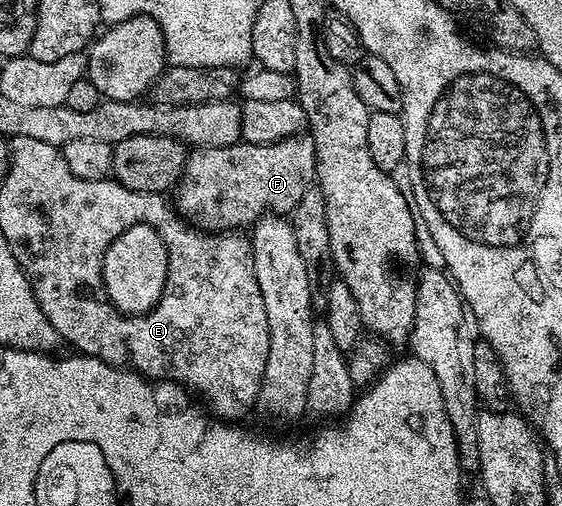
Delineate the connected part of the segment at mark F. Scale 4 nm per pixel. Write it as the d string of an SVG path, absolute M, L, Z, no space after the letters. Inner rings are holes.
M308 136L285 138L271 144L236 142L223 148L198 146L188 151L181 181L175 187L175 209L191 226L206 232L241 232L267 214L292 215L295 204L315 184L317 153L313 139Z

